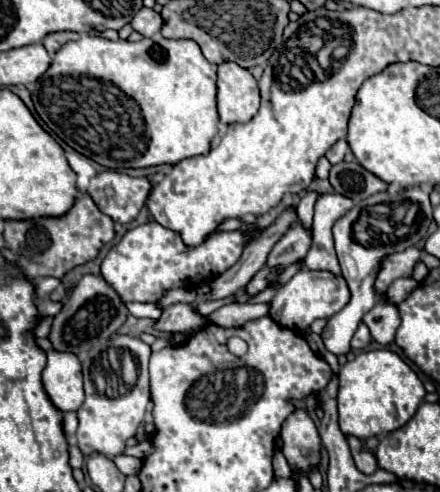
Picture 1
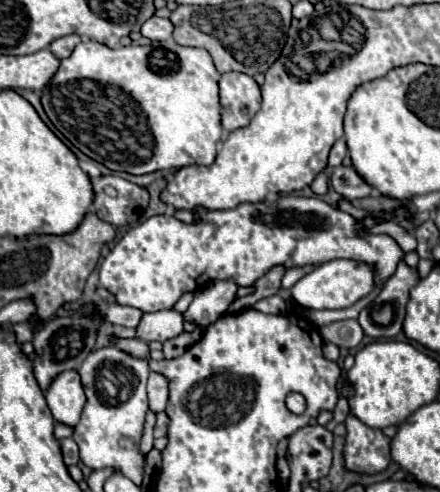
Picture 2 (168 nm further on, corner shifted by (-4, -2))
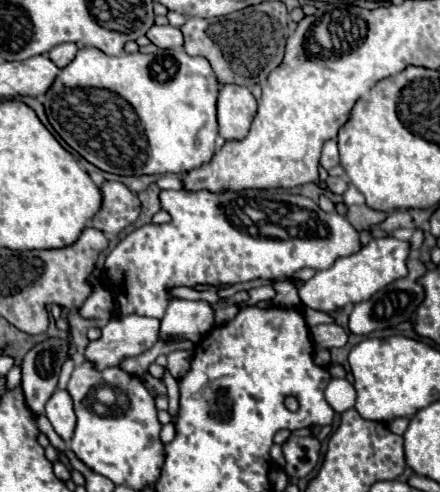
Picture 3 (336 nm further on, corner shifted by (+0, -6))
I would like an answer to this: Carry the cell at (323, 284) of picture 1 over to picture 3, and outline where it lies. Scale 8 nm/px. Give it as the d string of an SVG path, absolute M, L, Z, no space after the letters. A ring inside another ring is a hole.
M392 234L384 238L372 238L366 246L362 246L356 254L338 258L334 266L316 272L314 278L310 278L300 290L300 300L306 308L314 308L320 312L332 312L336 308L344 308L348 304L358 304L362 300L368 300L374 292L382 290L390 282L402 278L408 274L406 258L410 254L410 242L398 240Z

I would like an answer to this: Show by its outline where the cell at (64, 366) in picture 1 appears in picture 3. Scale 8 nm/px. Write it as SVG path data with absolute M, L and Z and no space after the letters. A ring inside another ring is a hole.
M56 390L52 398L46 404L46 416L60 438L70 440L74 426L76 426L76 414L72 410L72 398L66 390Z

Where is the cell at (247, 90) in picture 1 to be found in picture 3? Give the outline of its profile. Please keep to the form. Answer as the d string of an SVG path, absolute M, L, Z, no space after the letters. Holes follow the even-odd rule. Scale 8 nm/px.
M224 84L218 96L218 126L224 140L246 138L256 114L256 98L246 86Z

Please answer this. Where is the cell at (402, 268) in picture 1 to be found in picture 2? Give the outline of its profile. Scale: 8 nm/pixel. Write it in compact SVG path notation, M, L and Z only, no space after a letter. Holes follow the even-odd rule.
M272 194L264 202L246 202L224 212L206 212L200 208L194 212L194 224L184 224L174 216L152 216L130 228L110 250L100 266L100 284L116 296L118 304L134 306L142 312L166 310L188 292L188 284L190 290L198 290L208 280L228 278L248 288L276 264L292 268L346 258L372 266L376 288L354 306L344 310L304 310L304 318L320 328L336 320L356 318L380 294L380 288L404 258L394 238L360 232L360 224L350 214L332 208L320 198Z

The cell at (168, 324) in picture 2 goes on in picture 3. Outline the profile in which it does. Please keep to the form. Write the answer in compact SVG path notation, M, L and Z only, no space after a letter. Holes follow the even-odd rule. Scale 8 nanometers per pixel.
M116 316L106 326L102 326L102 336L94 342L90 342L84 350L84 360L92 362L96 370L104 370L110 366L118 366L124 358L138 356L154 346L158 340L160 320L148 318L148 316Z

